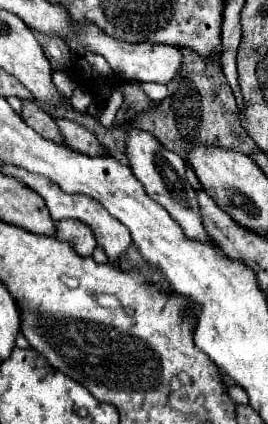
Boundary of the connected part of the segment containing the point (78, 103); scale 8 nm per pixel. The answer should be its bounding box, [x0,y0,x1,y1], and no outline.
[70,87,92,111]

